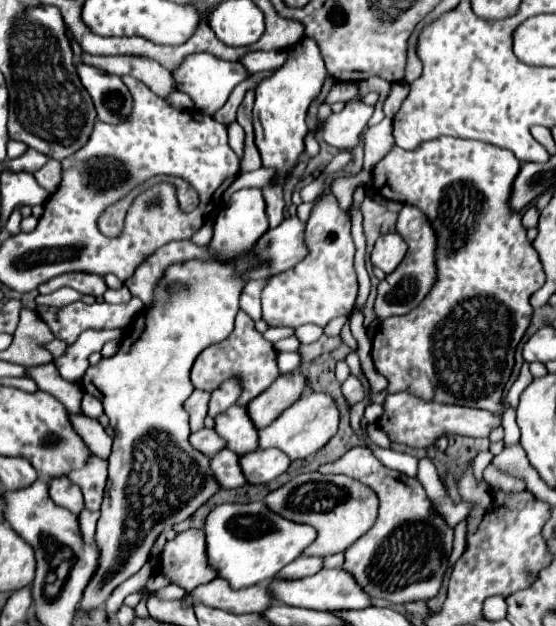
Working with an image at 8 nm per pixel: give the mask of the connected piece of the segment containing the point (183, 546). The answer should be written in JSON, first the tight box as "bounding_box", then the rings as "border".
{"bounding_box":[159,528,217,592],"border":[[[189,528],[177,534],[175,540],[169,540],[159,560],[163,560],[163,576],[185,592],[191,592],[217,576],[217,572],[207,564],[205,538],[199,528]]]}

